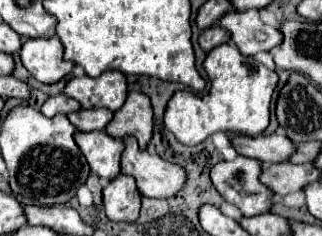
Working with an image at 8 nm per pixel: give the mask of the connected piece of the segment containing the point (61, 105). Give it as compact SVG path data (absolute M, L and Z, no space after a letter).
M60 94L60 96L52 96L44 102L44 106L40 108L40 112L46 118L52 118L56 114L70 114L70 112L78 112L82 106L78 102L74 102L70 96Z

